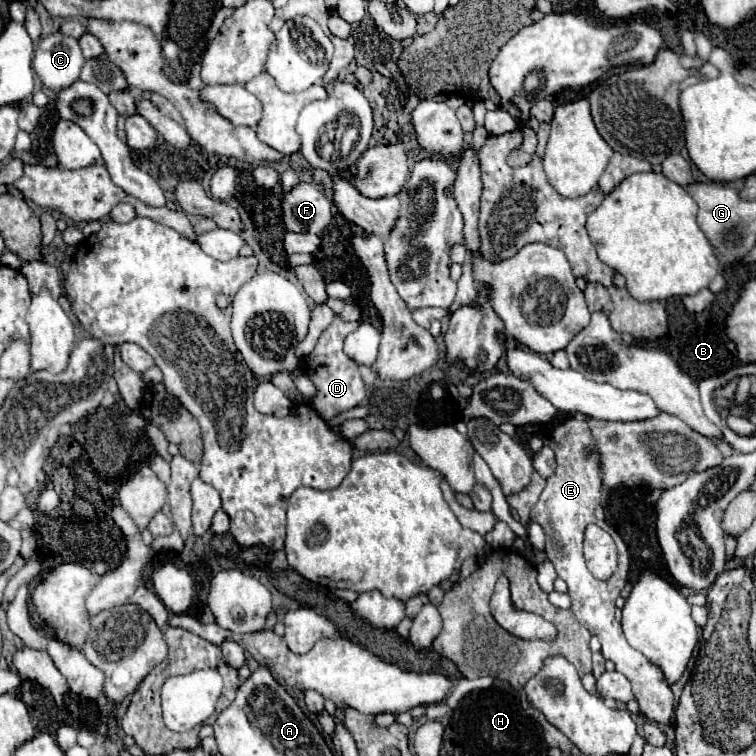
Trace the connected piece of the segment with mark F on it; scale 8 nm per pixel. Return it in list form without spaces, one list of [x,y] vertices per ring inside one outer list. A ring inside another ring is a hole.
[[[299,182],[283,196],[283,224],[289,232],[319,234],[331,220],[331,202],[315,184]]]

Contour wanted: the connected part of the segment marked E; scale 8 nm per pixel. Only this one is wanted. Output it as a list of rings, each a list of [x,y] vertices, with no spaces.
[[[567,420],[559,424],[553,434],[549,436],[549,446],[553,448],[557,456],[557,470],[553,476],[547,478],[545,490],[541,492],[537,504],[531,510],[531,522],[541,524],[545,530],[545,554],[547,560],[555,566],[555,572],[559,578],[567,582],[569,598],[571,598],[571,610],[579,624],[583,624],[591,634],[595,634],[601,640],[601,652],[605,658],[613,660],[617,670],[623,672],[631,684],[635,700],[639,702],[641,712],[657,722],[657,724],[671,724],[675,720],[675,698],[673,690],[667,684],[663,670],[657,664],[651,664],[641,652],[633,650],[627,644],[627,638],[623,636],[623,628],[615,618],[615,600],[621,594],[627,574],[629,574],[629,552],[619,534],[615,538],[619,548],[619,566],[615,574],[607,580],[597,580],[585,566],[583,560],[583,536],[585,528],[589,524],[597,524],[595,518],[595,506],[601,504],[601,470],[595,460],[595,456],[585,456],[585,450],[591,446],[591,432],[587,428],[587,422],[579,420]]]

